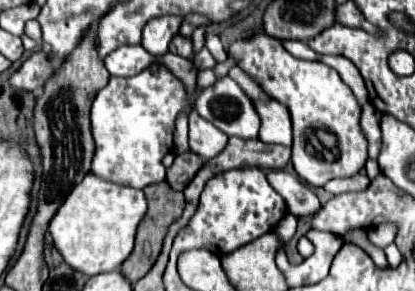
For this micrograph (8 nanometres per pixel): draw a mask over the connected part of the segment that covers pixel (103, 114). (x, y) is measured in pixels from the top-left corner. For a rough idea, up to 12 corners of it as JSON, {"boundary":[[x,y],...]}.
{"boundary":[[164,65],[110,77],[92,103],[92,175],[166,177],[184,83]]}

